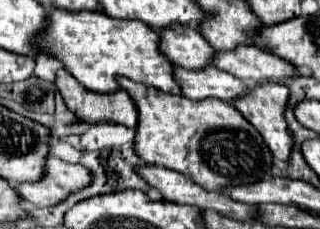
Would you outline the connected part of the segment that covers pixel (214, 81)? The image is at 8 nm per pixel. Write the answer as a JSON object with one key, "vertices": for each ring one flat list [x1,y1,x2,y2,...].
{"vertices":[[211,66,211,68,199,68,199,72,187,72,187,68,175,68,175,82,179,84,183,96,191,100,201,98,221,98,225,102,233,102,235,98,243,96,247,92,247,86,237,80,235,76]]}

